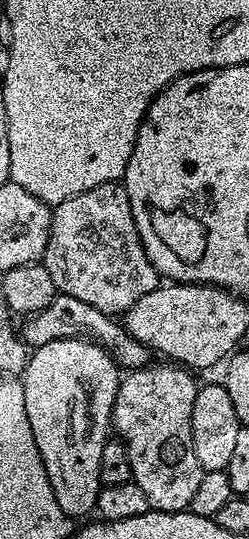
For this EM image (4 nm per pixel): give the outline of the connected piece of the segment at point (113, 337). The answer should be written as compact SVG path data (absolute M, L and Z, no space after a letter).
M57 293L51 300L51 304L47 304L47 308L43 308L38 314L28 315L22 322L25 323L22 326L20 323L19 334L29 348L51 344L55 340L85 338L97 346L102 346L117 361L122 371L141 370L151 362L149 347L139 344L135 336L128 334L124 325L114 315L99 312L99 308L91 308L91 304L77 299L76 296Z

